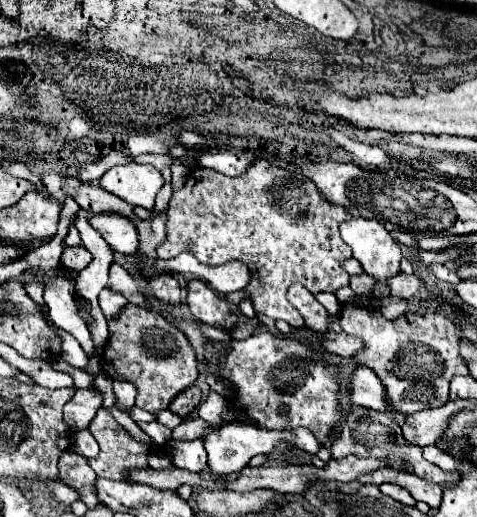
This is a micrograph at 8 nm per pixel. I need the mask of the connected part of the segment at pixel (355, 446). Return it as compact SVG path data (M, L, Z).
M349 407L345 421L341 425L341 433L331 441L331 455L335 459L347 457L347 455L357 455L357 457L387 457L389 465L399 465L405 463L409 465L411 473L419 475L421 479L433 481L437 485L455 485L459 481L459 473L443 473L437 465L425 461L421 457L419 447L403 447L403 435L401 427L391 421L387 413L379 413L373 409L363 409L363 407Z

